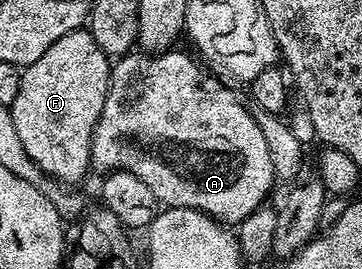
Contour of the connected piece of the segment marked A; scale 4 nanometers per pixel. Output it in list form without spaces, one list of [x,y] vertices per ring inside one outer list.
[[[135,50],[126,56],[118,57],[112,63],[111,85],[107,91],[105,106],[101,110],[101,118],[97,120],[97,126],[91,139],[91,163],[96,169],[99,167],[100,173],[103,174],[118,171],[137,174],[137,178],[141,178],[141,182],[145,182],[145,186],[149,186],[149,190],[153,190],[153,194],[157,194],[160,205],[168,208],[192,208],[198,212],[204,212],[206,216],[213,217],[224,226],[237,226],[242,220],[249,218],[249,214],[253,214],[253,210],[262,208],[268,203],[267,195],[270,194],[271,187],[276,187],[277,184],[273,162],[269,158],[269,150],[265,146],[261,126],[257,126],[251,108],[248,105],[243,105],[235,97],[234,90],[226,88],[222,84],[224,81],[218,75],[208,71],[194,55],[191,55],[192,57],[186,56],[185,53],[179,51],[172,50],[148,54],[142,50]]]

